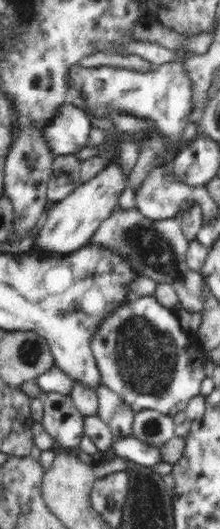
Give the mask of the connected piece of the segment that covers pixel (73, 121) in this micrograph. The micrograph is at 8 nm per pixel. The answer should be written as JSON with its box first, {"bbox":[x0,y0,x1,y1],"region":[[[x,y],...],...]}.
{"bbox":[42,103,91,157],"region":[[[71,103],[58,111],[42,129],[42,135],[45,135],[46,144],[53,151],[53,155],[58,157],[77,154],[85,144],[88,145],[91,128],[85,112]]]}

